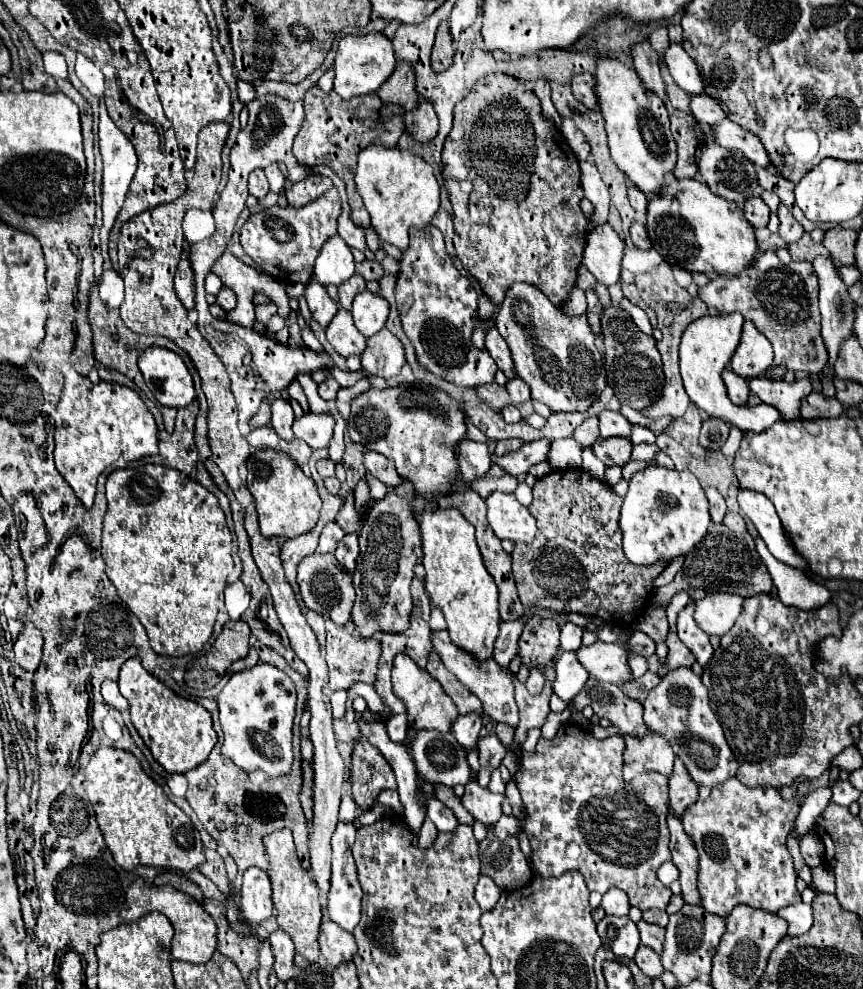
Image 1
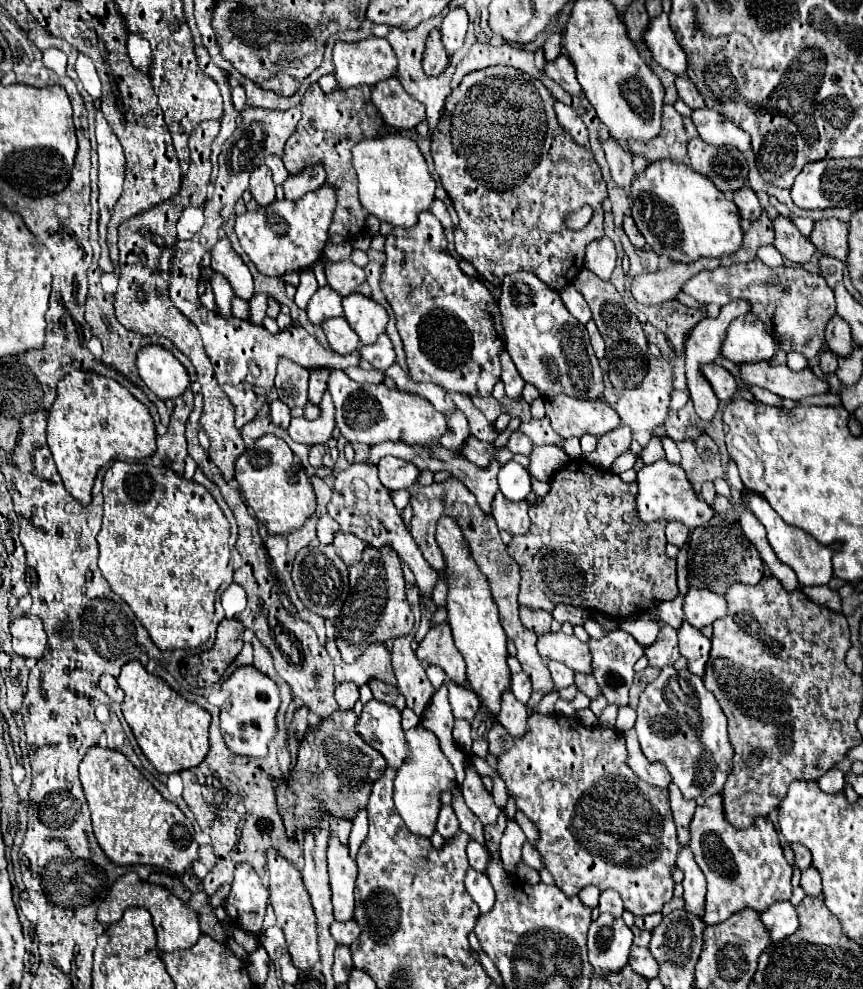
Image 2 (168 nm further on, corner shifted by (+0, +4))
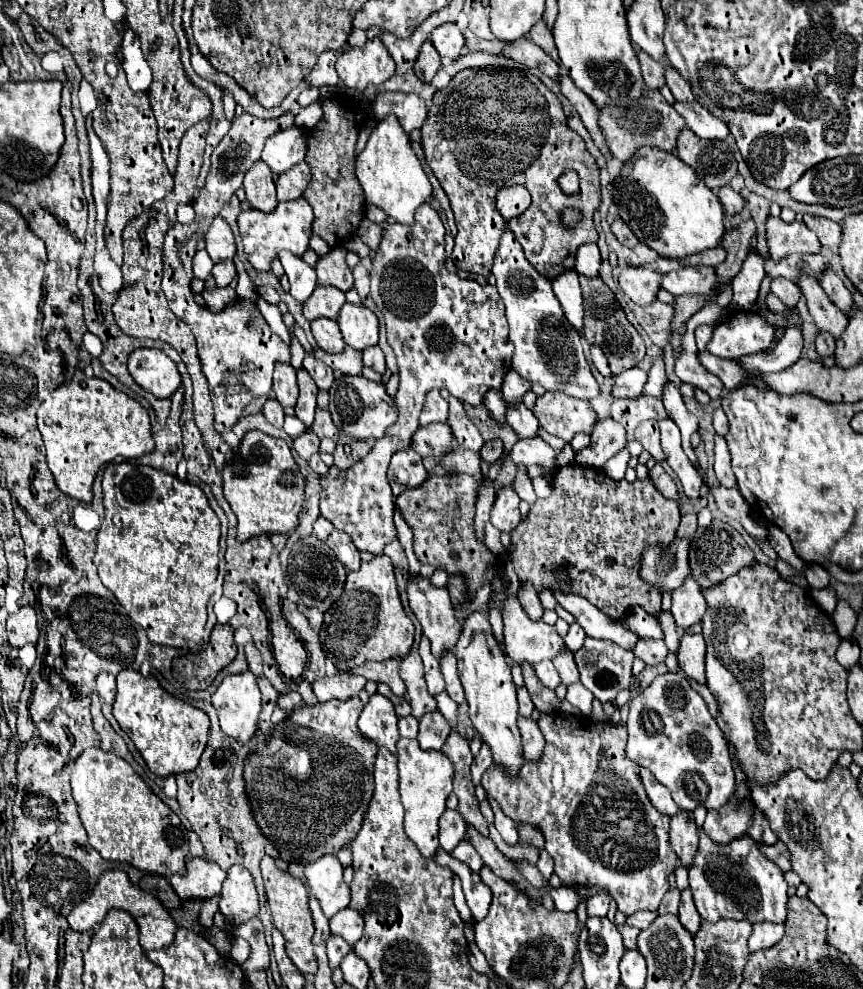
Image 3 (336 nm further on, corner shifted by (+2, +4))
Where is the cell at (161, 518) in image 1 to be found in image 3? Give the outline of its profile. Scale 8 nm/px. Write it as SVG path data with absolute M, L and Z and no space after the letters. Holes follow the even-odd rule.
M110 463L104 469L104 479L102 479L102 489L104 489L104 521L100 527L100 533L96 537L96 555L94 555L94 565L98 567L98 573L102 577L102 583L114 593L114 597L124 605L126 613L130 615L132 621L142 625L148 633L148 639L156 645L168 645L168 647L200 647L202 645L202 633L206 625L206 603L214 593L214 581L218 575L218 539L220 539L220 521L216 513L210 509L206 495L198 485L180 481L176 475L162 473L160 469L154 467L144 467L144 465L130 465L130 463Z

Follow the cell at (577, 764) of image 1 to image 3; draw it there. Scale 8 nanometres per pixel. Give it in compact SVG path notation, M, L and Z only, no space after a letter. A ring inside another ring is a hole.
M540 715L540 721L538 721L538 727L540 731L544 733L546 737L546 747L544 747L544 755L538 763L532 763L532 761L524 761L522 765L522 771L520 771L520 777L516 781L508 779L502 769L498 767L490 767L484 777L482 777L482 787L486 789L486 793L496 799L502 807L502 811L508 815L508 817L520 817L522 823L530 823L530 825L536 825L544 839L546 839L546 851L552 855L556 867L556 875L562 879L564 885L600 885L600 887L606 887L612 897L616 899L616 905L618 905L618 911L622 911L624 915L632 915L640 909L644 911L656 911L658 905L660 905L660 899L664 897L664 893L670 889L668 885L668 875L672 873L672 869L678 865L678 859L674 853L670 853L670 845L668 845L668 823L670 823L670 817L662 815L660 811L656 811L642 787L642 779L640 779L640 767L630 761L624 753L624 747L626 747L626 727L624 725L614 725L614 723L600 723L600 721L594 721L590 717L576 717L576 719L566 719L562 715Z

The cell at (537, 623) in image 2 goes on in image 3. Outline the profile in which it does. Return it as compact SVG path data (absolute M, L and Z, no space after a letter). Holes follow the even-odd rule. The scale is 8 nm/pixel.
M526 581L526 583L520 585L520 589L518 589L518 599L520 599L524 611L528 613L528 617L530 617L532 621L540 621L544 607L540 605L540 599L538 599L538 595L536 595L536 587L532 585L532 581Z

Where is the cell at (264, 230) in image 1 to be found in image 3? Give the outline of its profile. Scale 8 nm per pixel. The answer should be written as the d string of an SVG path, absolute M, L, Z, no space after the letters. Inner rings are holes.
M304 199L278 203L278 207L270 213L262 213L258 209L242 211L238 215L238 229L240 229L240 235L242 235L244 253L246 253L248 261L254 265L254 269L268 271L272 259L282 249L292 251L294 255L302 255L308 249L308 241L310 241L310 235L312 235L312 221L314 221L312 207Z

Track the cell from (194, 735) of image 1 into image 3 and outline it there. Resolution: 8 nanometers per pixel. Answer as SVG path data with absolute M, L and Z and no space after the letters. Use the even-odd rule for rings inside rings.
M134 669L120 671L116 677L116 699L112 705L112 715L134 741L148 769L160 777L192 771L208 743L208 715L168 695L154 677L142 677ZM152 721L156 723L154 729ZM156 735L160 735L160 743L156 743Z

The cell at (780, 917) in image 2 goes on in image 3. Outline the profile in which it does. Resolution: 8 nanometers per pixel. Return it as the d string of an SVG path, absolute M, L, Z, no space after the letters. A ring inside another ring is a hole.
M754 923L752 925L754 931L748 939L748 949L760 951L760 949L770 949L780 937L784 937L784 925L776 925L776 923Z

